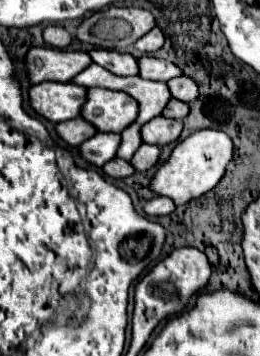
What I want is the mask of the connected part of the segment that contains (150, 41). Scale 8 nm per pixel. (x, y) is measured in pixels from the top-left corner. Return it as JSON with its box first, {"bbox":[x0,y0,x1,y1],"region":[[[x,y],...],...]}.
{"bbox":[135,28,165,54],"region":[[[155,28],[155,30],[147,32],[143,38],[139,38],[139,42],[135,44],[135,48],[137,48],[139,52],[153,54],[153,52],[157,52],[163,44],[165,44],[165,36],[163,36],[163,32],[161,32],[159,28]]]}

